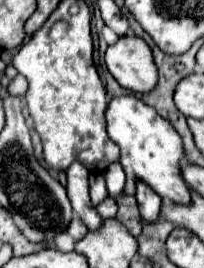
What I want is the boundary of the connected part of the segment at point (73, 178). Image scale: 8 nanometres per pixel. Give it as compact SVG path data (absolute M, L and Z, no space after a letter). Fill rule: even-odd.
M71 163L67 169L67 195L71 199L75 215L87 225L89 231L99 231L103 227L103 219L89 199L89 171L81 163Z

